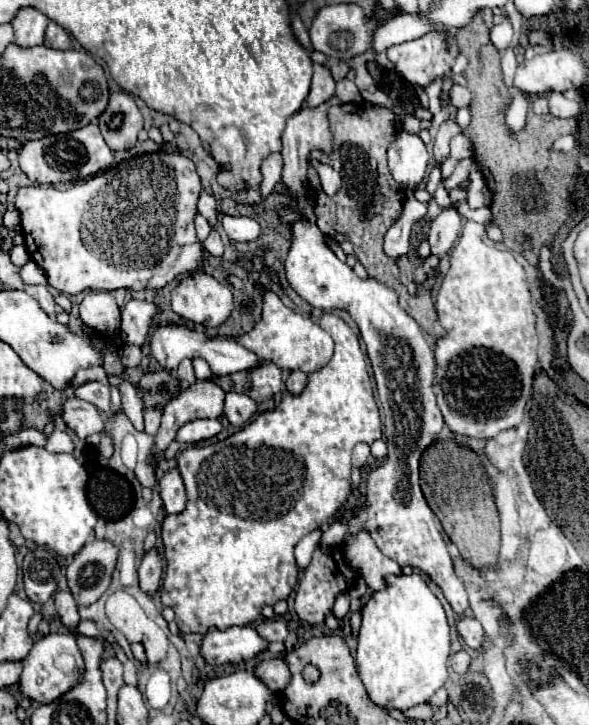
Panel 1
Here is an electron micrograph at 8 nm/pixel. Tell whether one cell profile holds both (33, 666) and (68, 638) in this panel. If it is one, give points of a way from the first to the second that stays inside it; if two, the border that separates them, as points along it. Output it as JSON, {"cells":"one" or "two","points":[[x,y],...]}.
{"cells":"one","points":[[48,648]]}

